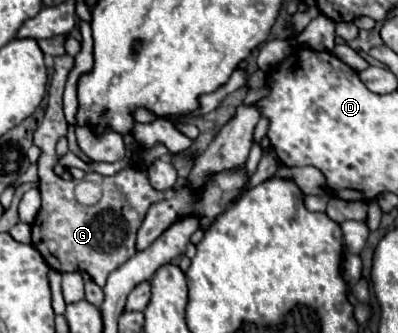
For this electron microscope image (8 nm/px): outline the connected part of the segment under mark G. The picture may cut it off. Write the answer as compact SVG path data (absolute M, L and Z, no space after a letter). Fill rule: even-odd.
M65 54L53 58L53 78L49 86L49 106L45 112L43 122L33 132L33 144L41 150L37 160L39 168L39 190L41 190L41 210L31 224L33 246L45 258L45 262L55 268L57 272L87 272L101 288L107 282L107 276L127 262L135 250L135 236L145 218L145 212L151 204L165 198L163 192L151 188L147 178L147 168L139 164L129 164L113 176L103 176L97 172L87 172L85 178L95 182L103 188L103 196L93 206L83 206L75 200L75 186L77 180L63 180L53 172L53 166L59 160L55 152L57 140L67 136L67 120L63 116L63 88L71 68L75 66L75 58Z

